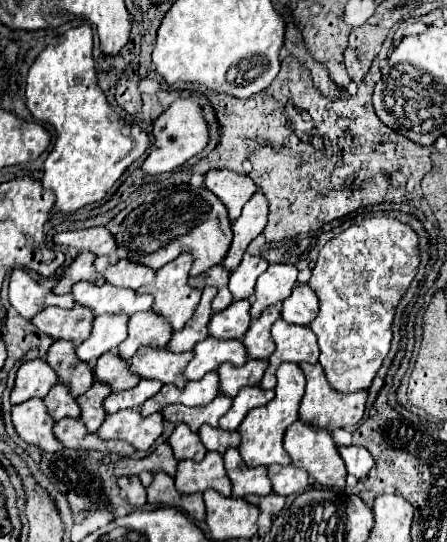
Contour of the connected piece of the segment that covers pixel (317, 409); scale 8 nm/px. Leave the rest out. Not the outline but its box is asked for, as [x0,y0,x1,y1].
[299,362,367,430]

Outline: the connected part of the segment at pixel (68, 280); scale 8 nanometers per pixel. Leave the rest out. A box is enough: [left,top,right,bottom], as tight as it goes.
[53,252,101,294]

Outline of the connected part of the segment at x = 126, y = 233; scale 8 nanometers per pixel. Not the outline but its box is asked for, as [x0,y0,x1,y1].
[115,168,231,278]

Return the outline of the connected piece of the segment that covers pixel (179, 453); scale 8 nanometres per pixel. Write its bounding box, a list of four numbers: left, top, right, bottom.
[169,424,205,462]

